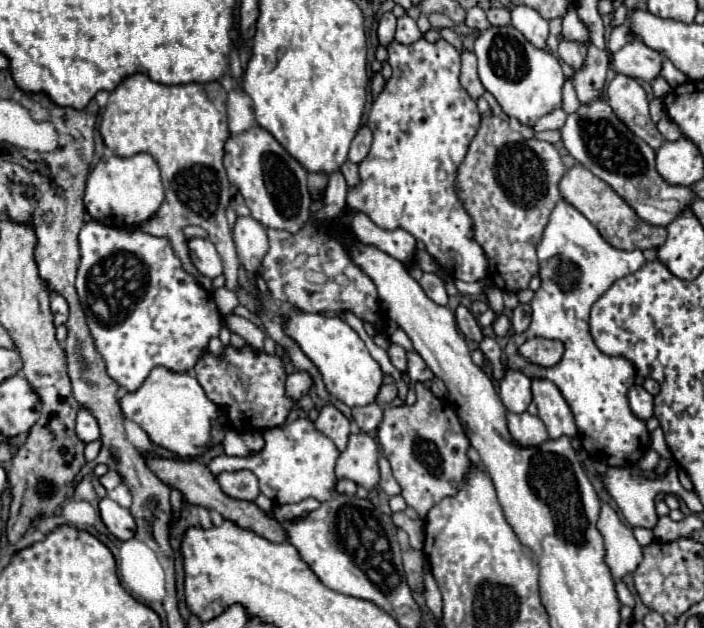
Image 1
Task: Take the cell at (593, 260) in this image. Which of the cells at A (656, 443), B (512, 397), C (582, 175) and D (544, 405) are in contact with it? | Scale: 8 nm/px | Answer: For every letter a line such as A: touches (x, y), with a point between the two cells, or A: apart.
A: touches (649, 441)
B: touches (520, 372)
C: touches (597, 229)
D: touches (565, 401)

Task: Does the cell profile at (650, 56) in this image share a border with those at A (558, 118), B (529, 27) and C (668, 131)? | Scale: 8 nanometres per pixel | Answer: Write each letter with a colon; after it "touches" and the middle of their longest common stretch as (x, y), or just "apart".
A: apart
B: apart
C: apart

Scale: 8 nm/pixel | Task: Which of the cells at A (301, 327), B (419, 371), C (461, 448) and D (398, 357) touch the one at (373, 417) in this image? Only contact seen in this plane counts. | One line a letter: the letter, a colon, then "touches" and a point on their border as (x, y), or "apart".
A: touches (364, 405)
B: apart
C: touches (381, 419)
D: apart

